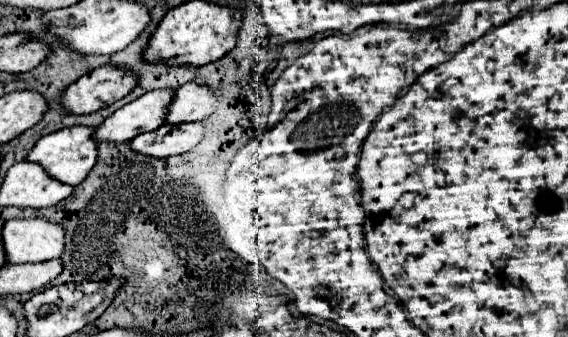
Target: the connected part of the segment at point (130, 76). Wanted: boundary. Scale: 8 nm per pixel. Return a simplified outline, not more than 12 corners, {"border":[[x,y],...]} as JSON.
{"border":[[105,64],[65,90],[63,108],[97,112],[137,86],[135,72]]}

